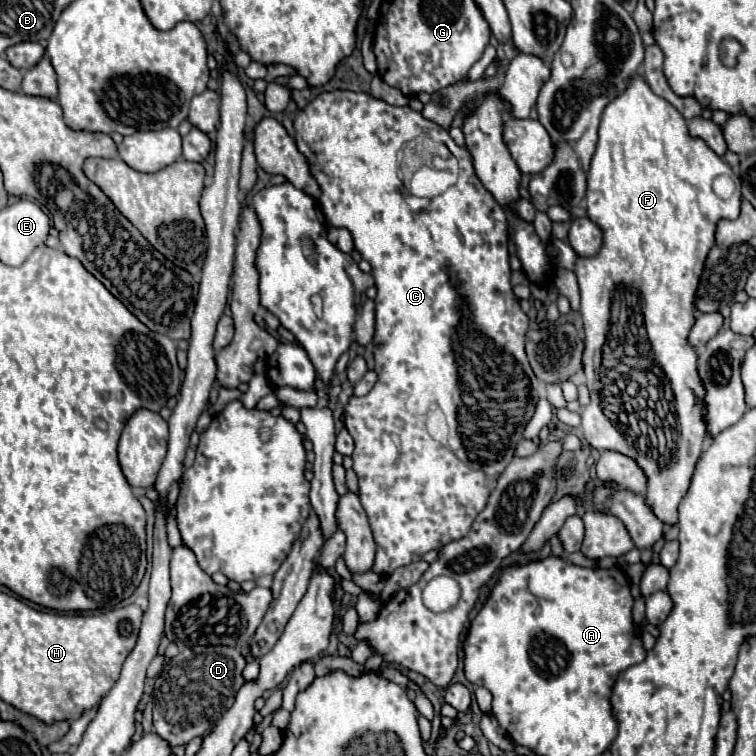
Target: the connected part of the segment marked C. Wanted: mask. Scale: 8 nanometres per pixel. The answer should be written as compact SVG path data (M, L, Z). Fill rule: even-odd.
M350 90L320 92L296 116L294 132L296 132L296 136L294 136L296 146L304 154L304 158L308 160L310 174L320 184L322 196L318 198L318 202L320 202L320 208L324 212L326 222L330 226L336 226L336 228L346 228L352 234L356 250L362 254L364 260L368 260L372 264L372 276L376 280L378 306L376 306L376 334L374 334L374 358L376 358L374 370L378 374L378 382L374 384L374 388L366 396L362 396L362 398L352 396L348 400L346 410L344 410L344 426L348 428L348 432L356 444L354 452L352 452L352 460L354 460L354 472L358 474L358 484L360 484L358 496L360 496L360 502L368 514L368 520L370 520L370 526L372 526L372 532L376 538L376 562L374 562L372 570L382 574L382 576L388 576L400 566L406 566L410 562L418 562L422 558L422 554L426 554L428 550L438 550L440 546L448 544L450 540L458 540L458 538L466 536L472 520L484 508L490 492L494 490L492 482L502 474L502 470L514 458L514 448L516 448L518 440L522 438L522 432L526 426L526 412L528 412L528 418L532 418L536 402L540 398L540 392L538 392L540 380L534 376L534 372L528 364L526 352L524 352L524 336L526 336L530 322L528 322L528 316L520 310L520 304L518 304L516 296L512 294L512 286L510 286L510 272L512 270L508 266L508 214L478 180L474 166L472 166L470 152L466 148L456 146L444 128L440 128L436 122L424 118L422 112L416 112L410 106L402 106L402 108L392 106L392 104L386 104L384 100L364 96L364 92L350 92ZM426 136L436 140L436 142L444 142L444 146L456 156L456 160L460 164L458 182L454 186L450 186L444 194L434 196L434 198L418 198L418 196L410 194L404 188L402 180L398 178L398 158L396 158L398 150L406 142L426 138Z

